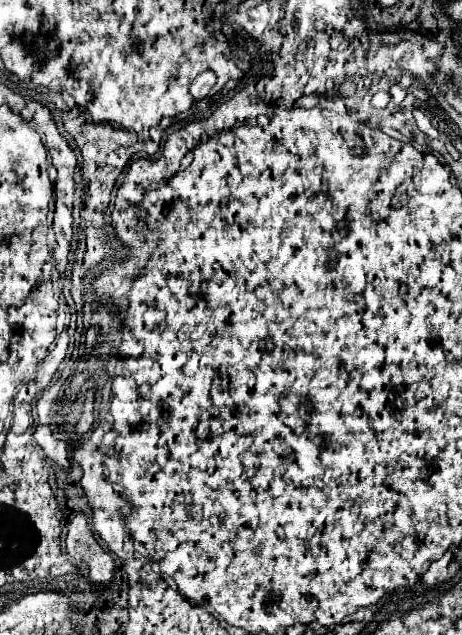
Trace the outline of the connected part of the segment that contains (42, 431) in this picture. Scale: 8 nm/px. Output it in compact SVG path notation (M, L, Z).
M48 423L44 425L38 425L36 427L36 433L34 433L34 439L36 443L42 447L42 451L46 453L48 459L52 459L54 463L62 465L62 467L68 467L70 461L68 461L68 441L62 439L64 435L60 433L54 433L52 427Z

